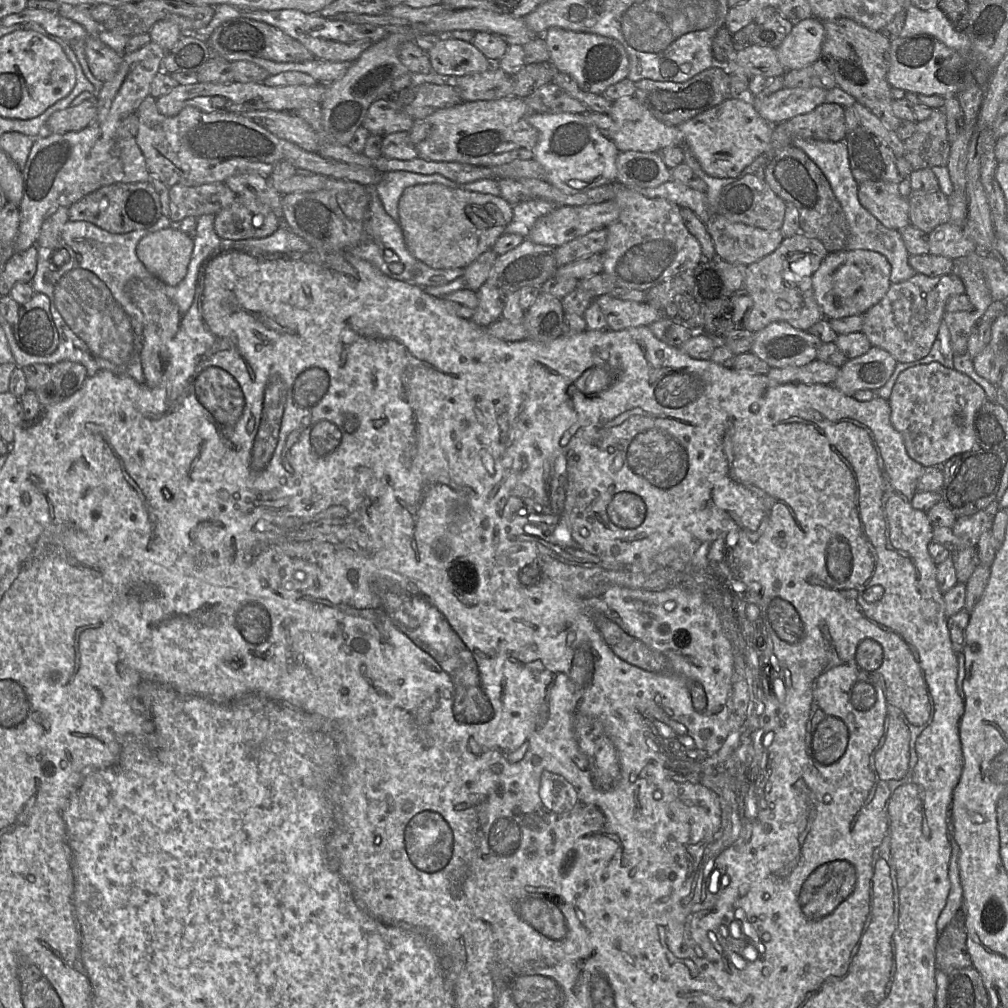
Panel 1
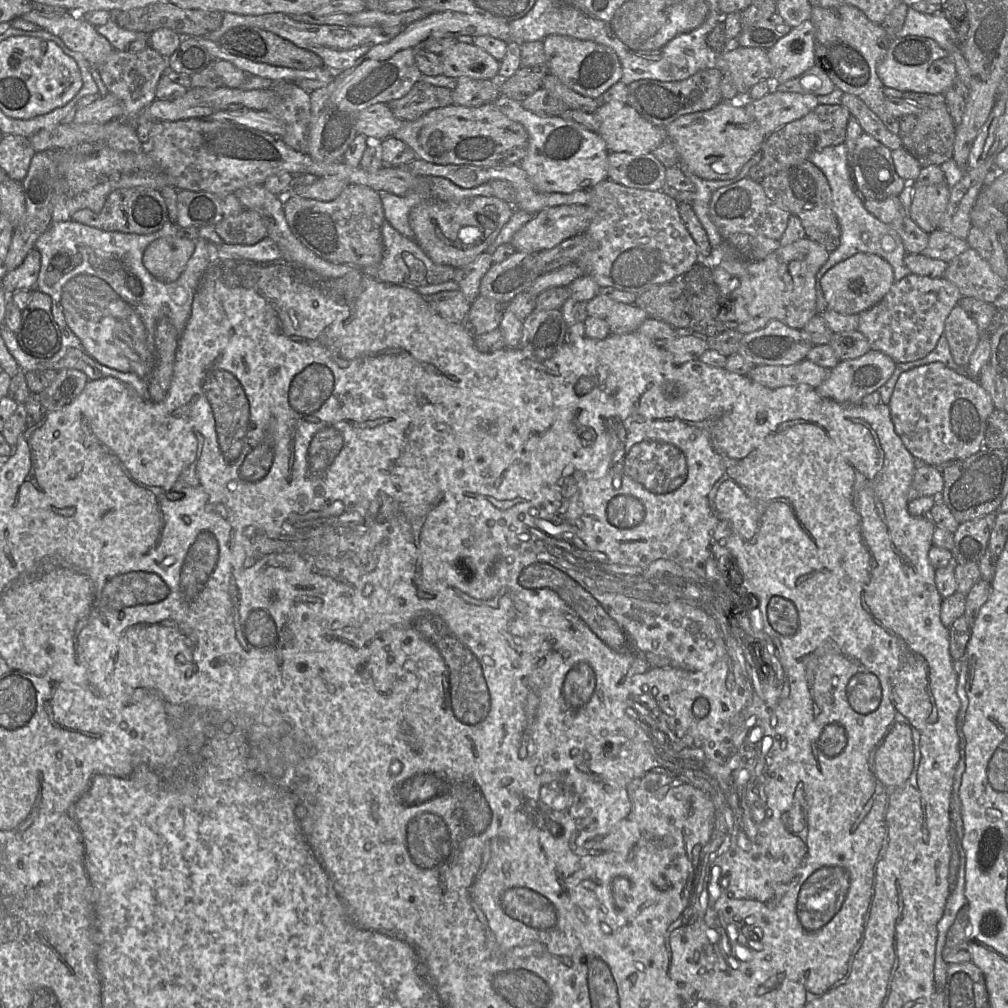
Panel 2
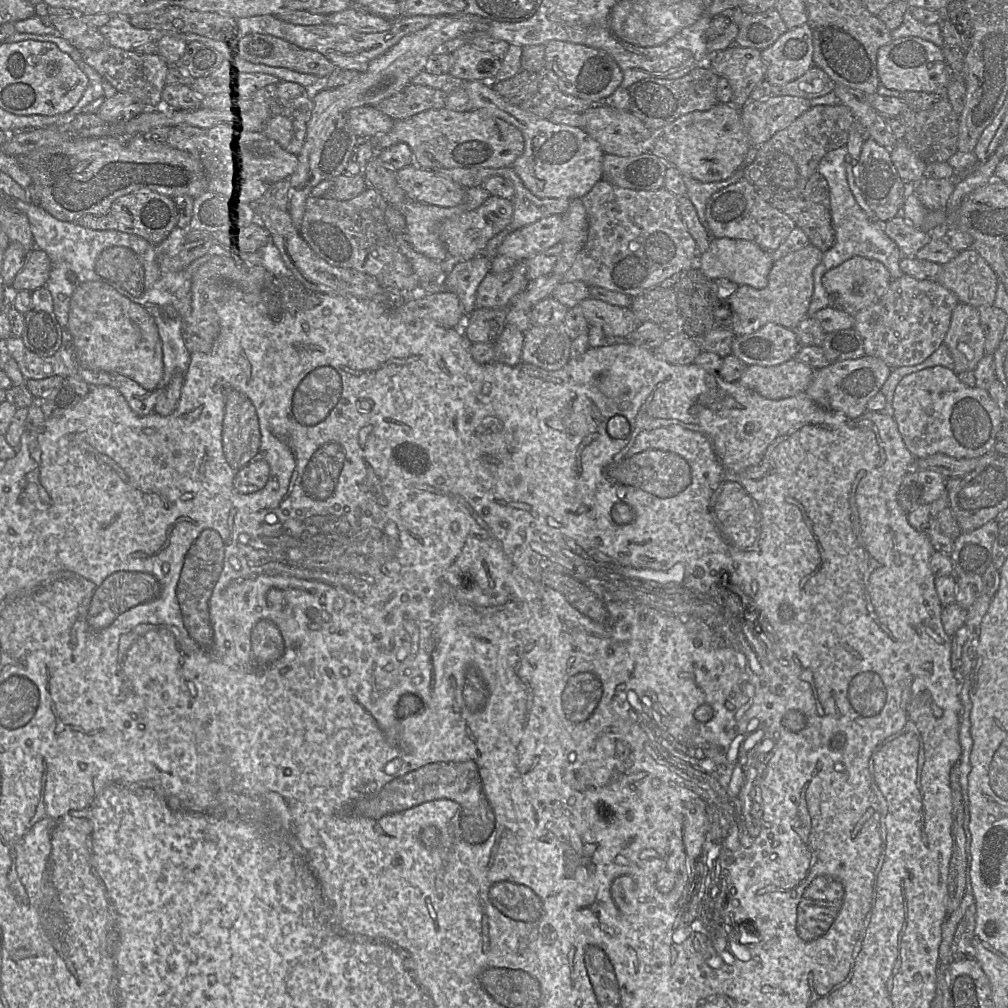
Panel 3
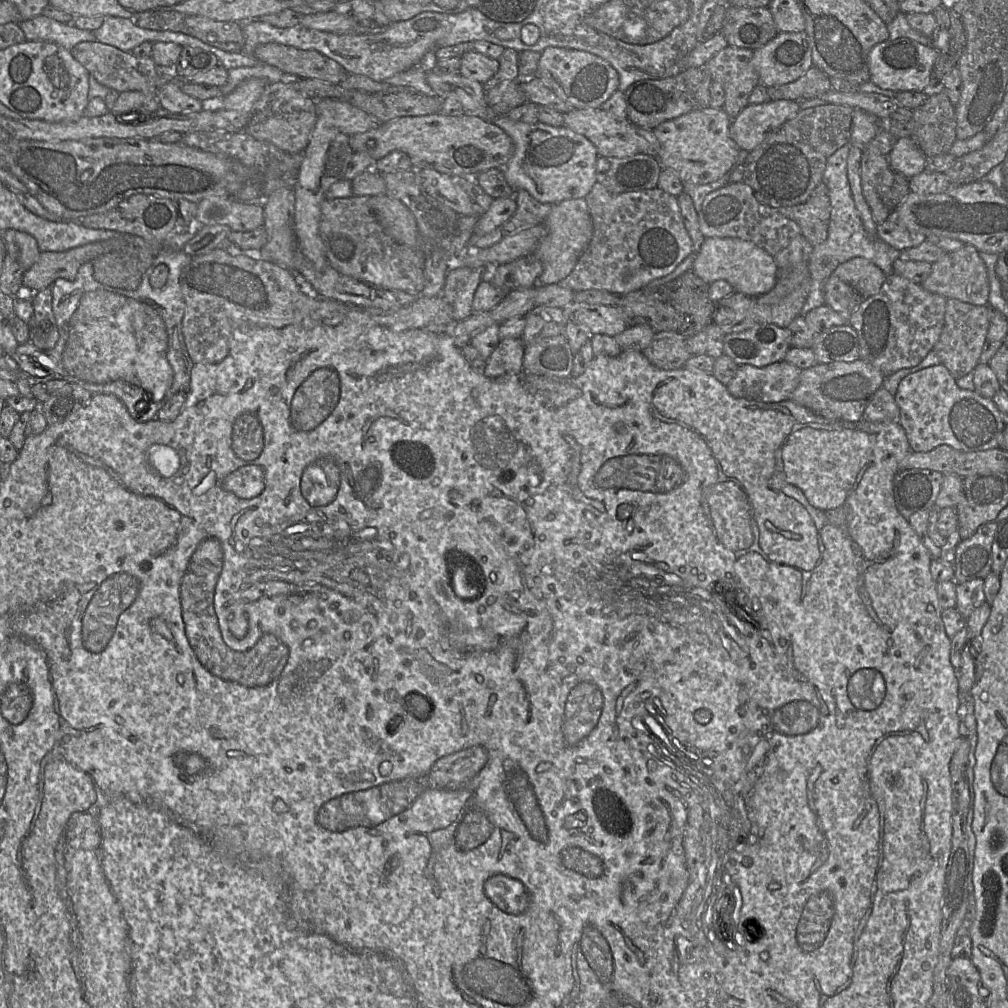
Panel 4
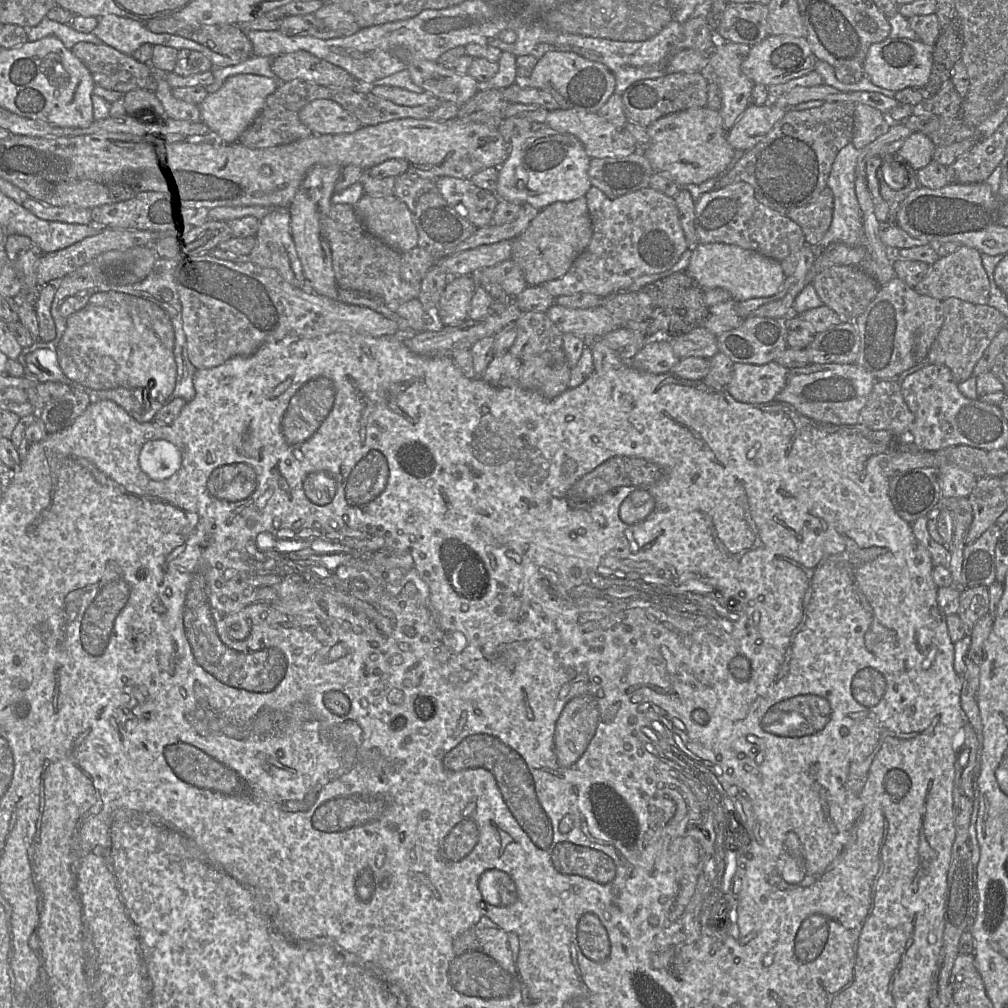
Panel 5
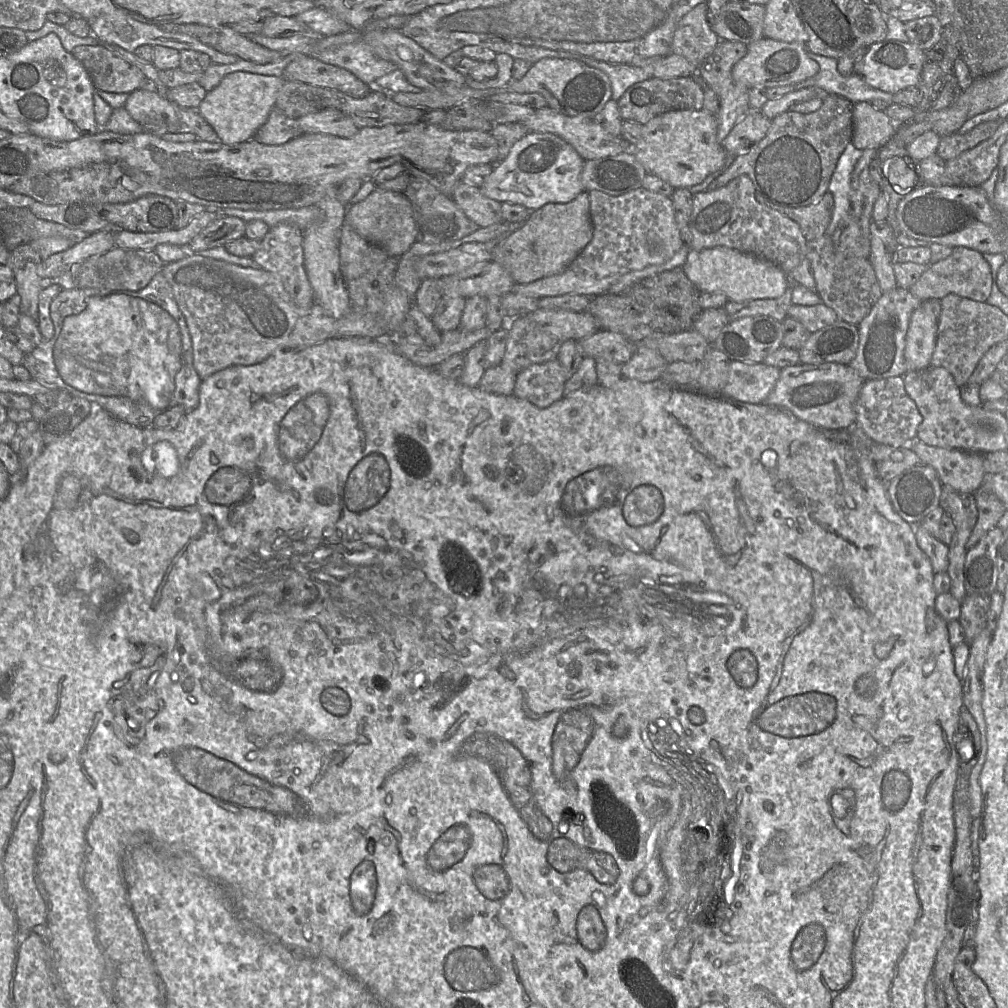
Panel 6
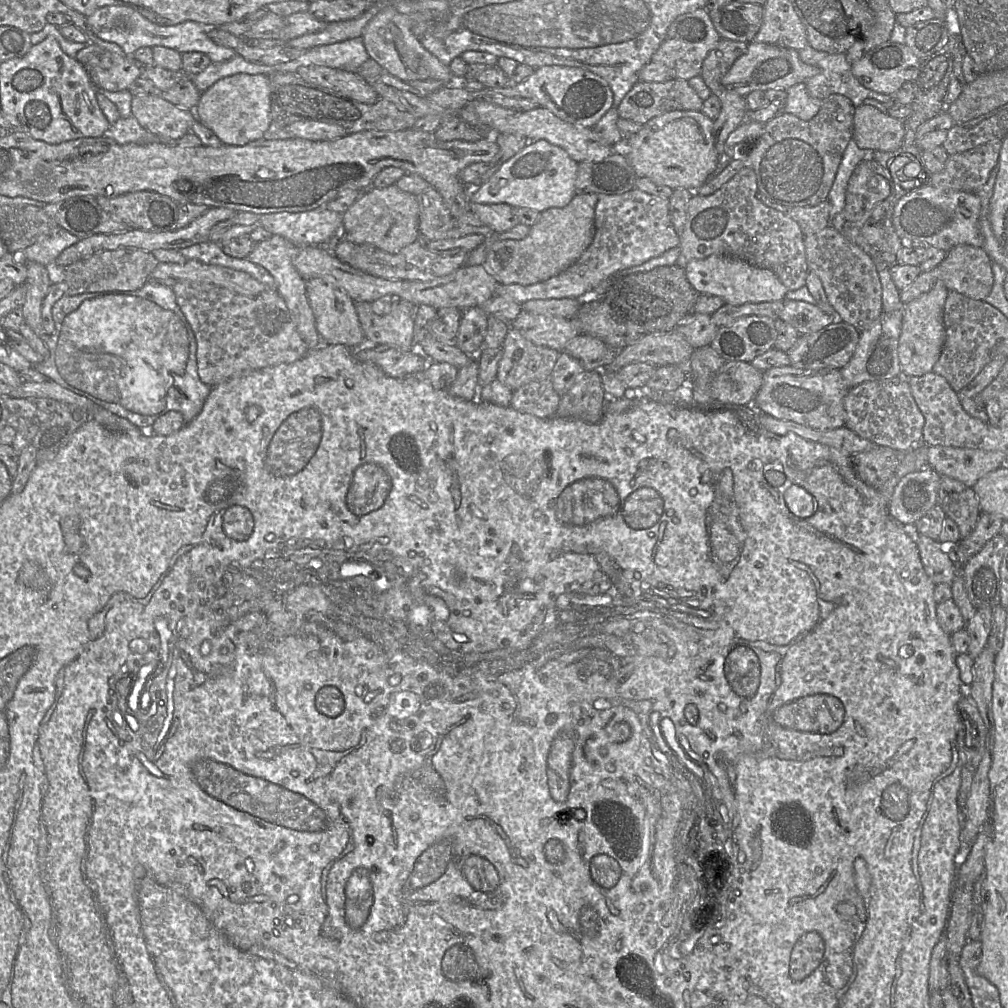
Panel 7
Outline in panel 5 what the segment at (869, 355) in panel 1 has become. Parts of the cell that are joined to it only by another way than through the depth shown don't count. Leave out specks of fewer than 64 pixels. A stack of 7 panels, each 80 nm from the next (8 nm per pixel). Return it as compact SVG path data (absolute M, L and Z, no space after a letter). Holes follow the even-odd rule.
M856 363L809 364L789 369L786 385L776 400L792 405L804 416L834 425L859 424L860 412L877 380Z

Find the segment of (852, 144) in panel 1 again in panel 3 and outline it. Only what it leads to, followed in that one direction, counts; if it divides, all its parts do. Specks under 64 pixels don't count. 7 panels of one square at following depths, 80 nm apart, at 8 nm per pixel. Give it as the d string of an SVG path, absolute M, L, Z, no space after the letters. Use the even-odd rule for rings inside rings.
M871 137L865 139L861 149L857 163L857 184L874 212L874 218L880 223L885 223L901 213L908 195L908 184L897 173L891 161L890 149L879 145Z

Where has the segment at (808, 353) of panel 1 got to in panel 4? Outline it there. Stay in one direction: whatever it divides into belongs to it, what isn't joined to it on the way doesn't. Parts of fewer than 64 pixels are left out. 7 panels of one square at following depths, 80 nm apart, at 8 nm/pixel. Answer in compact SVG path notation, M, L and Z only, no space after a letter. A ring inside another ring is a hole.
M760 323L724 336L723 354L739 366L765 367L783 361L791 348L792 333L772 323Z

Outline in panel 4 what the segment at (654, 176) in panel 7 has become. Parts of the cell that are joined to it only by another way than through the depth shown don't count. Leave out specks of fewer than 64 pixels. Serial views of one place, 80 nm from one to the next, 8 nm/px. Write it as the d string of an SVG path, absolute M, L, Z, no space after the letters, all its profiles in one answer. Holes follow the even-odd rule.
M711 107L665 121L652 130L661 145L657 159L663 168L673 170L682 182L715 182L728 172L740 152L730 136L731 124L732 120L723 108Z

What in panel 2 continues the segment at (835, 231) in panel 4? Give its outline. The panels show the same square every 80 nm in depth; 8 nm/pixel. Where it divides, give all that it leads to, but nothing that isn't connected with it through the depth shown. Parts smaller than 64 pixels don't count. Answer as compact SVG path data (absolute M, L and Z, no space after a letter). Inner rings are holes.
M843 142L836 146L825 147L821 151L812 153L809 160L823 172L829 183L832 192L833 210L841 230L839 247L829 253L826 263L816 274L816 309L817 314L820 314L827 310L827 302L820 287L821 277L833 266L857 253L874 254L886 260L893 269L893 277L896 282L910 275L911 271L904 263L907 253L898 233L892 226L884 224L864 208L863 200L851 177L846 144Z

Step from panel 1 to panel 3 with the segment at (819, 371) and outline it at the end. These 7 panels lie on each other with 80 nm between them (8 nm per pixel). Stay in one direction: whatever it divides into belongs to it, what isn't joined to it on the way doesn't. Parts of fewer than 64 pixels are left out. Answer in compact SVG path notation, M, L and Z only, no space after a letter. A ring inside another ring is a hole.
M793 358L775 366L750 365L738 382L765 398L779 400L805 392L815 370Z

